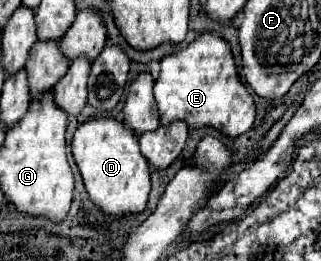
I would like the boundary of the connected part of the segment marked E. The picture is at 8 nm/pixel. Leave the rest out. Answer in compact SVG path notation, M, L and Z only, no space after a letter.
M215 32L197 34L195 40L191 40L187 46L173 48L173 52L161 60L161 74L155 82L155 100L159 104L161 124L185 120L191 128L201 128L201 126L219 128L229 138L235 138L235 136L247 132L255 120L255 104L237 74L237 66L235 66L233 54L231 54L231 44L225 38L217 36Z

